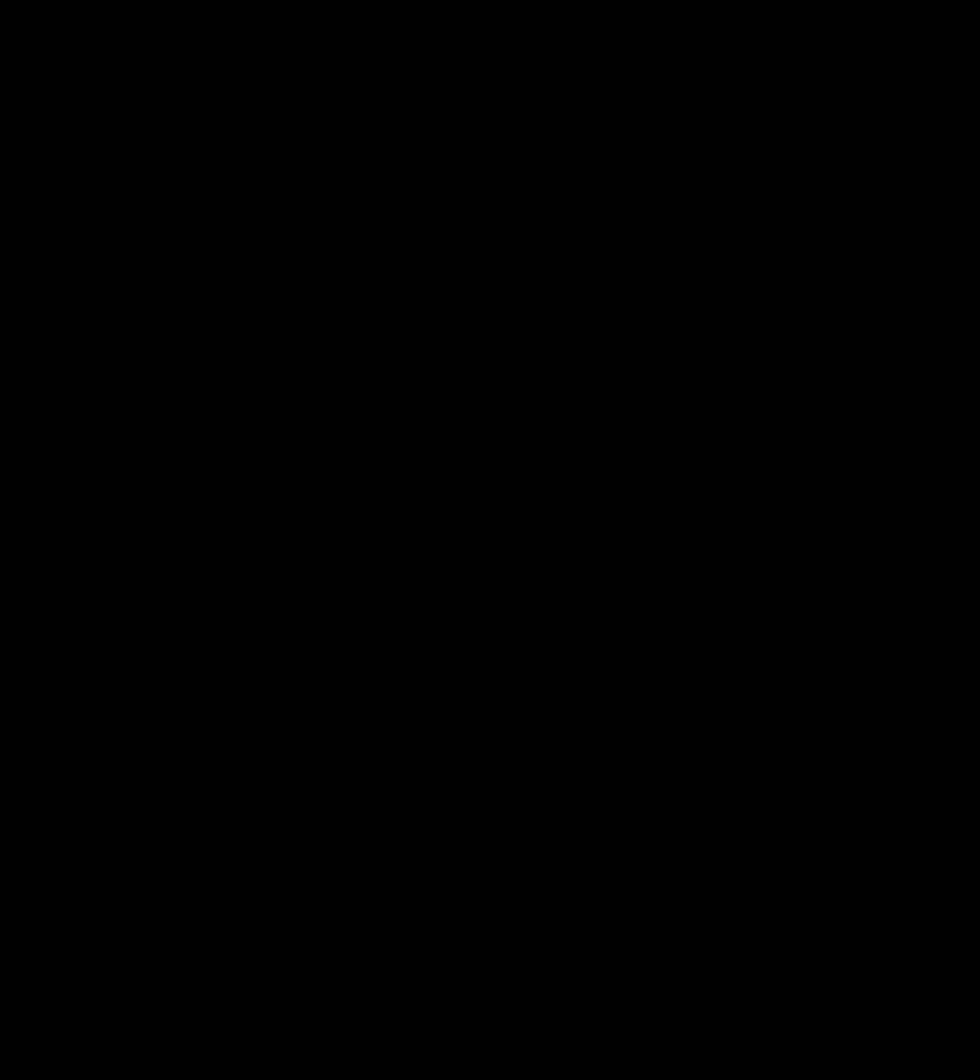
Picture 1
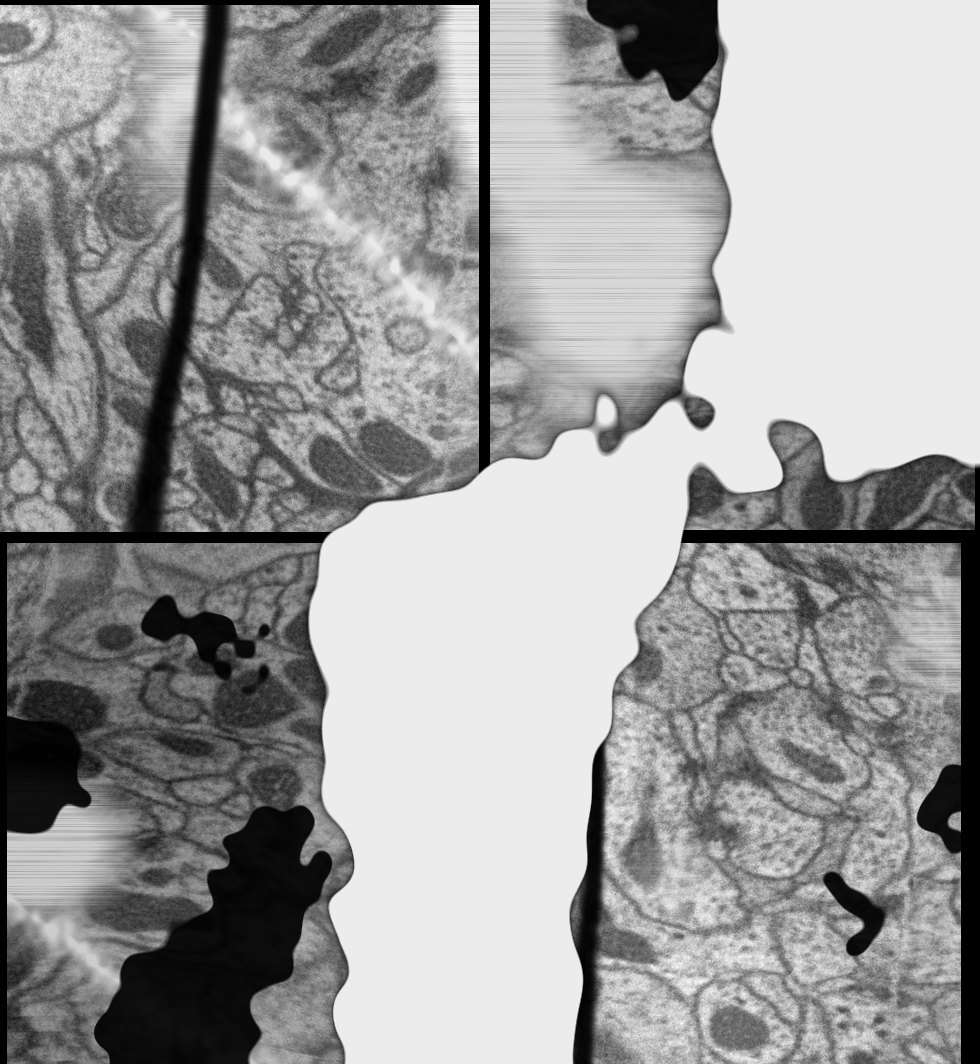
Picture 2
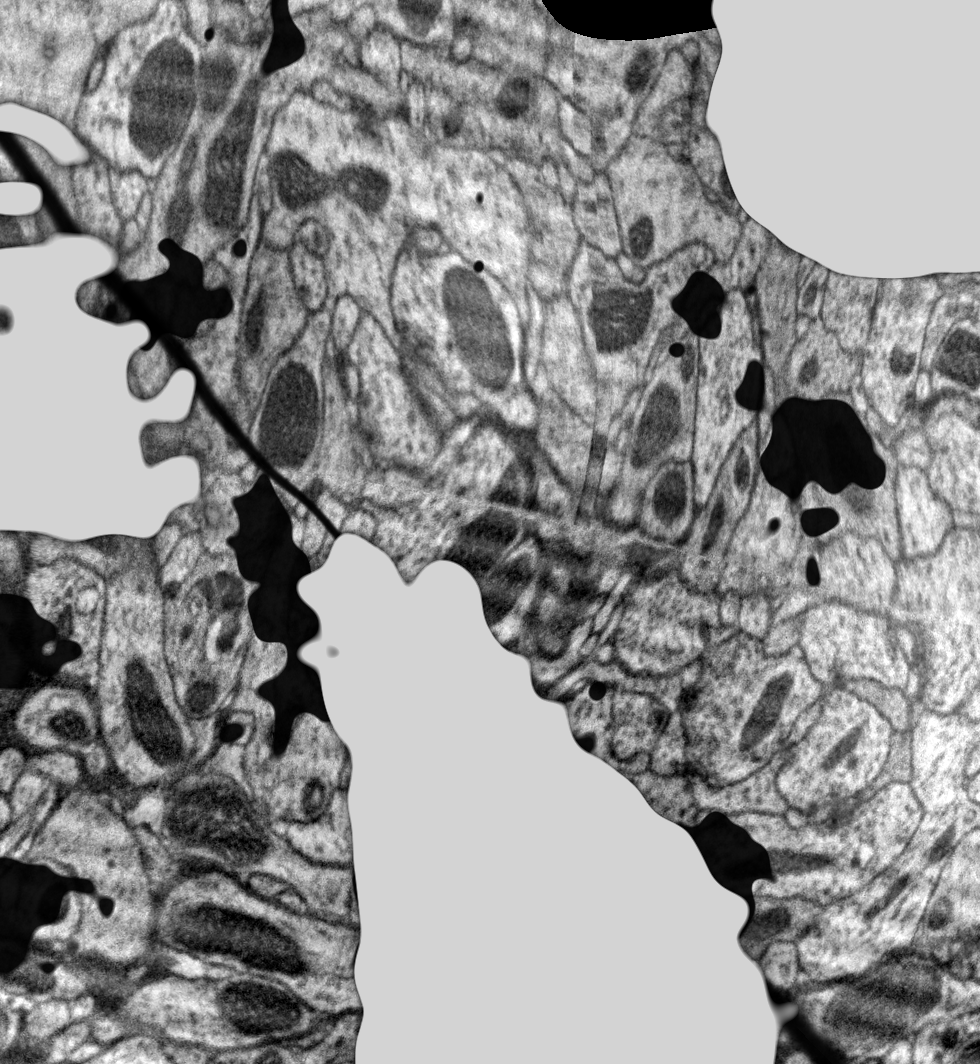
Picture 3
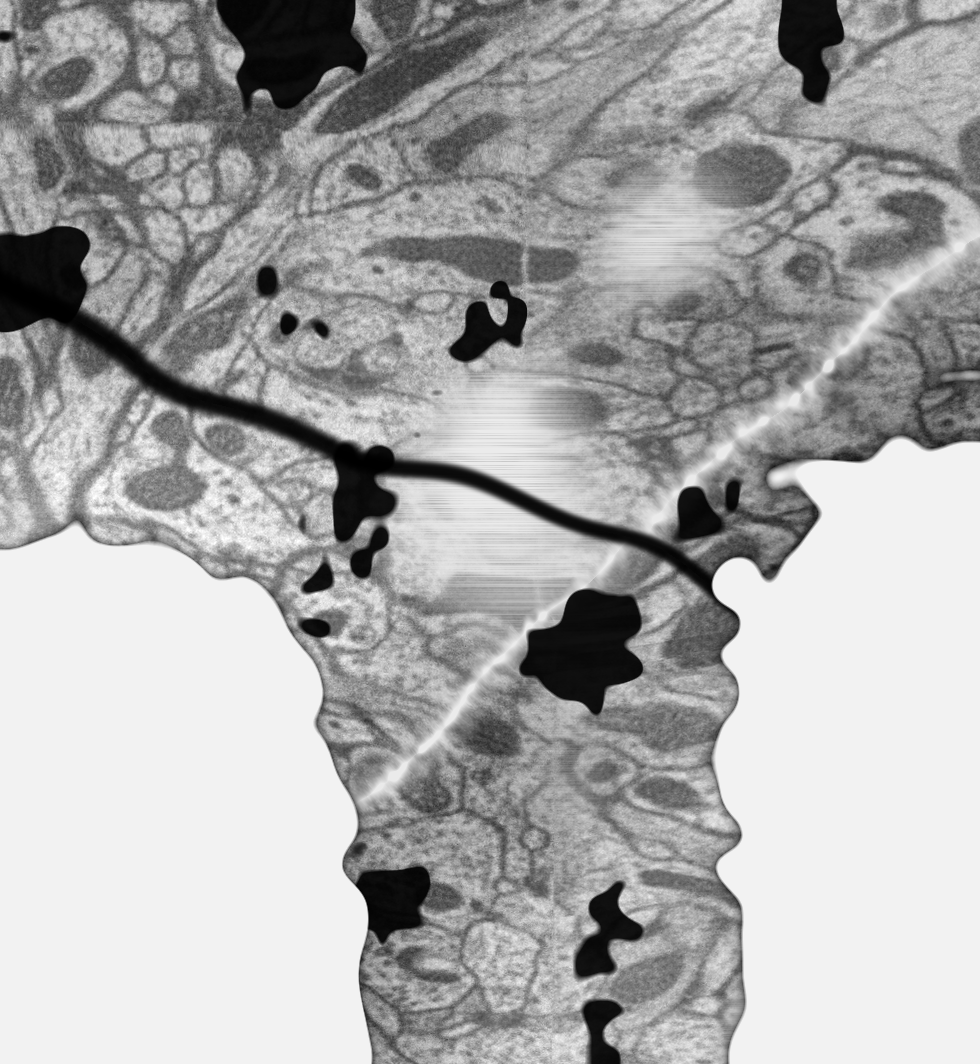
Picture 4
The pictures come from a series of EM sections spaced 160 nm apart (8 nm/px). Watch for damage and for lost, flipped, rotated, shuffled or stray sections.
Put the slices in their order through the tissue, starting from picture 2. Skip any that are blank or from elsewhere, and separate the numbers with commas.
2, 3, 4

